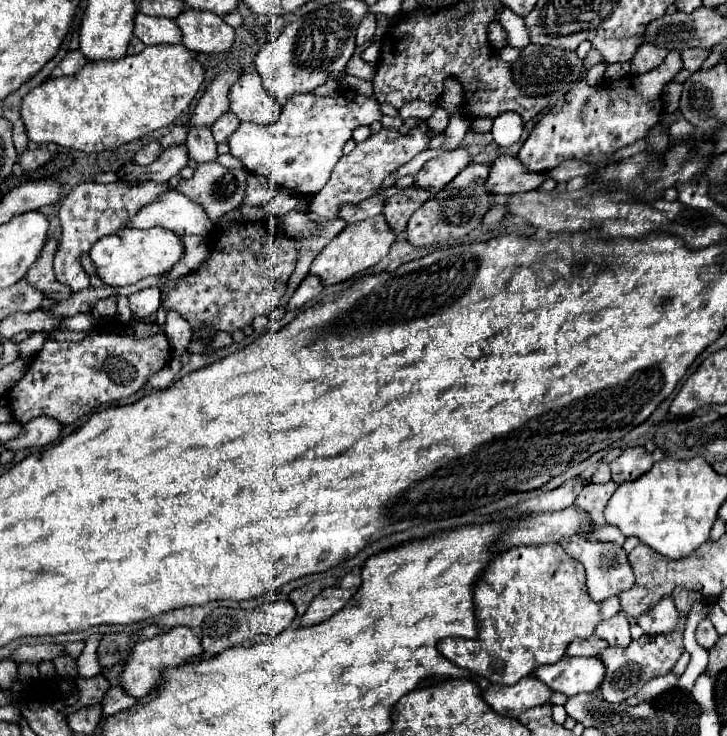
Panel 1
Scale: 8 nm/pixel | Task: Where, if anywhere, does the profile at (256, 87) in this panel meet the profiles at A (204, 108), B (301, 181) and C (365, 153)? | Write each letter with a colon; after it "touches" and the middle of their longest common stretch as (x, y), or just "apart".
A: touches (229, 92)
B: touches (264, 124)
C: apart

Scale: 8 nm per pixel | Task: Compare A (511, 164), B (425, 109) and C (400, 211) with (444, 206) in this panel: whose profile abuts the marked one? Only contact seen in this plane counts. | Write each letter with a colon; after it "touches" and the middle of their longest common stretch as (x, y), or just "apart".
A: touches (487, 188)
B: apart
C: touches (416, 209)

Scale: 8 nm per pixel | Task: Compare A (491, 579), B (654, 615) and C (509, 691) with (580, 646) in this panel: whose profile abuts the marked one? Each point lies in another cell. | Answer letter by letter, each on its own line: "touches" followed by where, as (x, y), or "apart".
A: touches (575, 638)
B: apart
C: apart

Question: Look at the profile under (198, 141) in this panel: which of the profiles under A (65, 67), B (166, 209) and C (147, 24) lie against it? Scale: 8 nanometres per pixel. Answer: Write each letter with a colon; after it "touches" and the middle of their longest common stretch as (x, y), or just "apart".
A: apart
B: apart
C: apart

